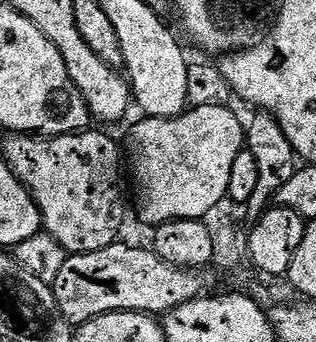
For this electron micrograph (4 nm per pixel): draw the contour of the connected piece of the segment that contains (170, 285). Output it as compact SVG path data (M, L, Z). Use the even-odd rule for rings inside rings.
M119 241L92 253L67 254L58 266L52 290L60 313L71 325L81 325L113 311L141 311L147 315L162 317L166 312L173 311L188 301L203 298L209 292L206 290L210 287L210 273L206 269L189 271L183 267L168 265L168 261L164 261L153 249L146 248L145 251L142 247L133 247L130 243Z

